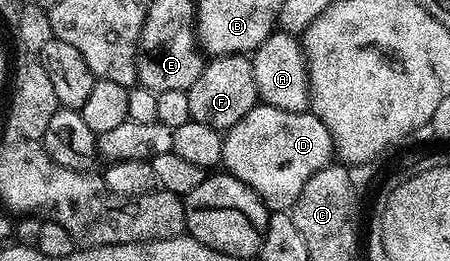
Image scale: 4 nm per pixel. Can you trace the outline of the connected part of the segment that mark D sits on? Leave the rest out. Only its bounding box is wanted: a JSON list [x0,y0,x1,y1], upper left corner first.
[222,105,332,212]

